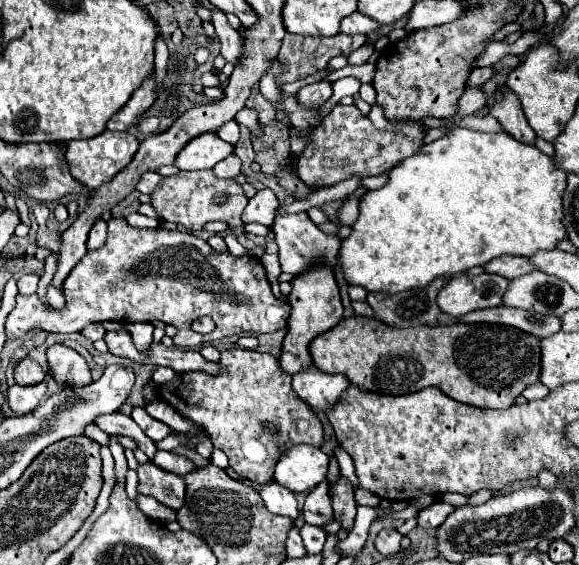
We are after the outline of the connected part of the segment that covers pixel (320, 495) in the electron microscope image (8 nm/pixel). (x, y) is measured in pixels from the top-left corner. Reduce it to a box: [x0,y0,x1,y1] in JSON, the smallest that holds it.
[303,482,333,526]

